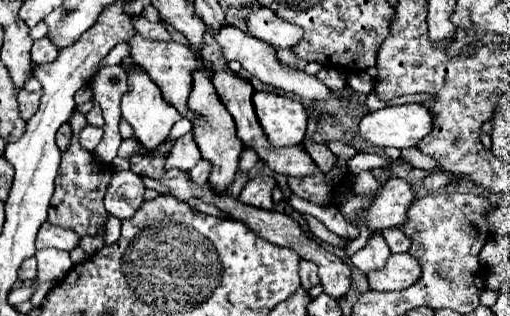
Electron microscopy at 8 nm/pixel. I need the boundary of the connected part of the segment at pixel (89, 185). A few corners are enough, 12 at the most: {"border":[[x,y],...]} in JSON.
{"border":[[71,114],[47,221],[79,236],[107,222],[111,172],[77,142]]}

